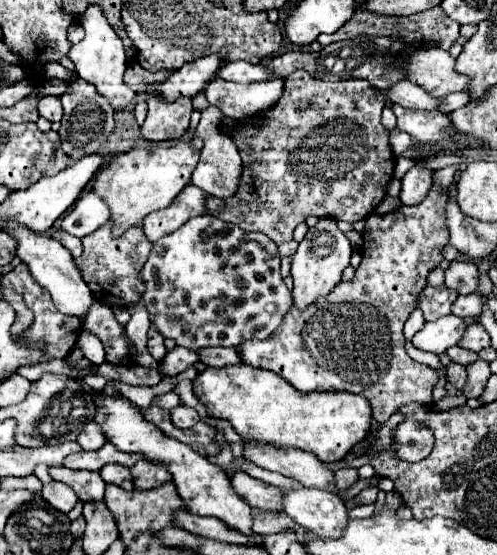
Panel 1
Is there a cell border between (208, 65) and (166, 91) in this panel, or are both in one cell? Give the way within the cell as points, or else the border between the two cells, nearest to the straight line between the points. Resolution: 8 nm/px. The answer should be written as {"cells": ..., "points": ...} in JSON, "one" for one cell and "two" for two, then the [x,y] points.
{"cells":"one","points":[[189,85],[169,89]]}

